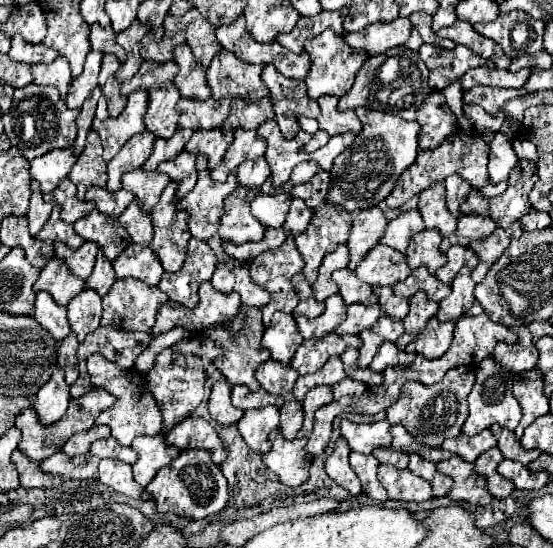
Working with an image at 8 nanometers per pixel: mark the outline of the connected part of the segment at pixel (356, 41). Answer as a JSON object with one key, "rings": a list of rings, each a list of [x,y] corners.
{"rings":[[[398,17],[394,21],[378,21],[358,33],[346,33],[344,41],[352,47],[352,51],[366,51],[372,57],[392,47],[404,45],[410,37],[410,31],[412,23],[408,19]]]}

